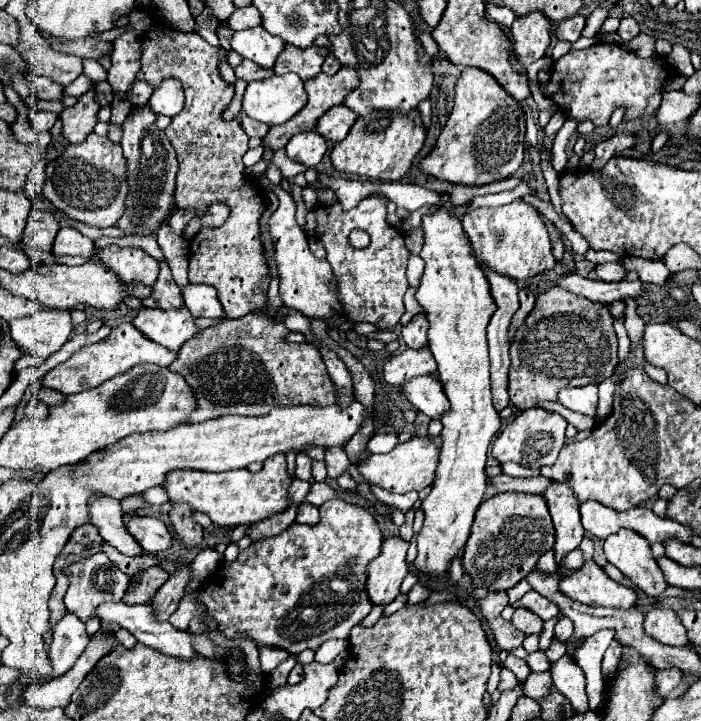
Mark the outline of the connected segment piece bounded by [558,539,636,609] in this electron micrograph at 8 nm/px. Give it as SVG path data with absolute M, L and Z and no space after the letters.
M584 539L580 549L588 557L586 565L582 569L578 569L574 575L564 577L558 585L558 589L564 595L568 595L570 599L584 603L584 605L592 605L592 607L620 607L620 609L634 607L636 589L630 589L630 587L624 587L624 585L612 581L602 571L602 567L598 567L592 561L592 553L594 553L592 541Z

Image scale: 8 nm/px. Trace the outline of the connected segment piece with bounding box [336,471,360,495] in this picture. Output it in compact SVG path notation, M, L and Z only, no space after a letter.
M346 471L344 475L340 475L336 481L338 481L338 487L340 487L344 493L354 493L354 495L360 495L360 493L358 493L358 483L354 481L354 477L352 477L348 471Z

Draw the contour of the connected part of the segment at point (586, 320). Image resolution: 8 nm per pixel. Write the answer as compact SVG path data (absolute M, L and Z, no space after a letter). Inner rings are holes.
M550 287L536 297L536 305L524 323L518 327L514 341L510 343L510 369L508 369L508 393L510 401L518 409L536 407L538 399L556 401L556 395L564 387L582 387L588 383L602 383L612 377L618 363L618 341L612 327L612 315L604 303L578 297L562 287Z

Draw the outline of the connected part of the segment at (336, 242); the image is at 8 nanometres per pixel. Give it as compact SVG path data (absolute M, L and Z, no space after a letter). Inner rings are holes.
M370 195L366 197L364 201L358 203L358 207L350 209L350 211L342 211L342 205L340 203L334 203L334 205L320 205L314 209L316 213L316 221L318 221L318 227L316 227L316 235L324 241L324 247L326 247L326 261L332 265L332 271L336 275L336 281L338 281L338 295L346 307L346 315L348 315L348 321L352 323L362 323L362 321L368 321L368 323L374 323L380 331L386 331L386 329L394 329L398 323L400 323L400 317L404 315L404 293L408 289L408 281L406 281L406 263L408 263L408 249L404 245L404 237L398 229L394 229L392 225L386 223L386 197L384 195ZM352 229L364 229L368 231L370 235L370 245L366 249L354 249L350 243L348 243L348 235Z

